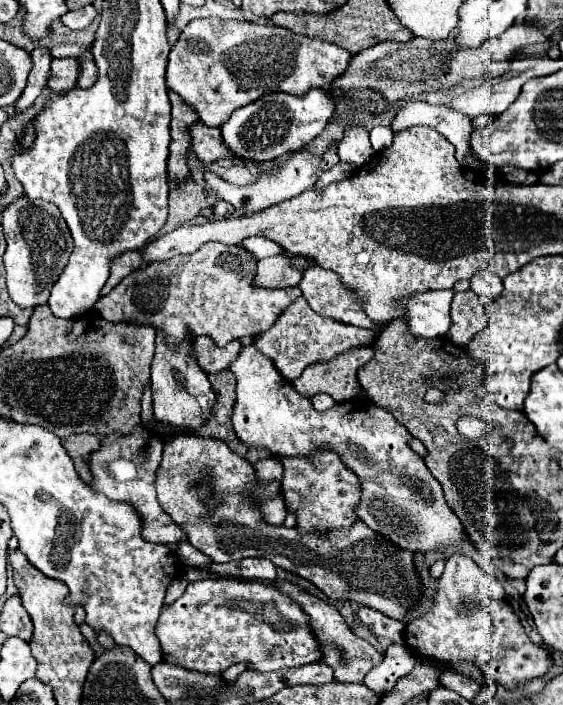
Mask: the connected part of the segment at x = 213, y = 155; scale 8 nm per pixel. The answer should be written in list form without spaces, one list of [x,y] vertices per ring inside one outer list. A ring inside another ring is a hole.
[[[202,123],[192,127],[192,151],[204,163],[216,163],[218,159],[236,159],[236,153],[224,143],[220,129],[210,129]]]

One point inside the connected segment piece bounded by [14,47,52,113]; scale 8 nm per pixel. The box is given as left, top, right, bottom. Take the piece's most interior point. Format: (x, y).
(41, 58)

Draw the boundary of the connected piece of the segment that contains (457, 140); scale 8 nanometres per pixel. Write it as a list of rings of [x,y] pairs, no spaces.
[[[408,101],[392,119],[390,129],[392,133],[400,133],[402,129],[426,125],[442,133],[454,147],[456,147],[456,159],[468,167],[464,161],[470,151],[470,117],[444,107],[444,105],[432,105],[426,101]]]

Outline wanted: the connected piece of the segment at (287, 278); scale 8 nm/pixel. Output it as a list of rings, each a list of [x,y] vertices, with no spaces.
[[[278,253],[266,259],[258,261],[258,273],[256,273],[256,285],[266,287],[294,287],[302,279],[302,269],[294,269],[292,265],[294,255],[290,253]]]

